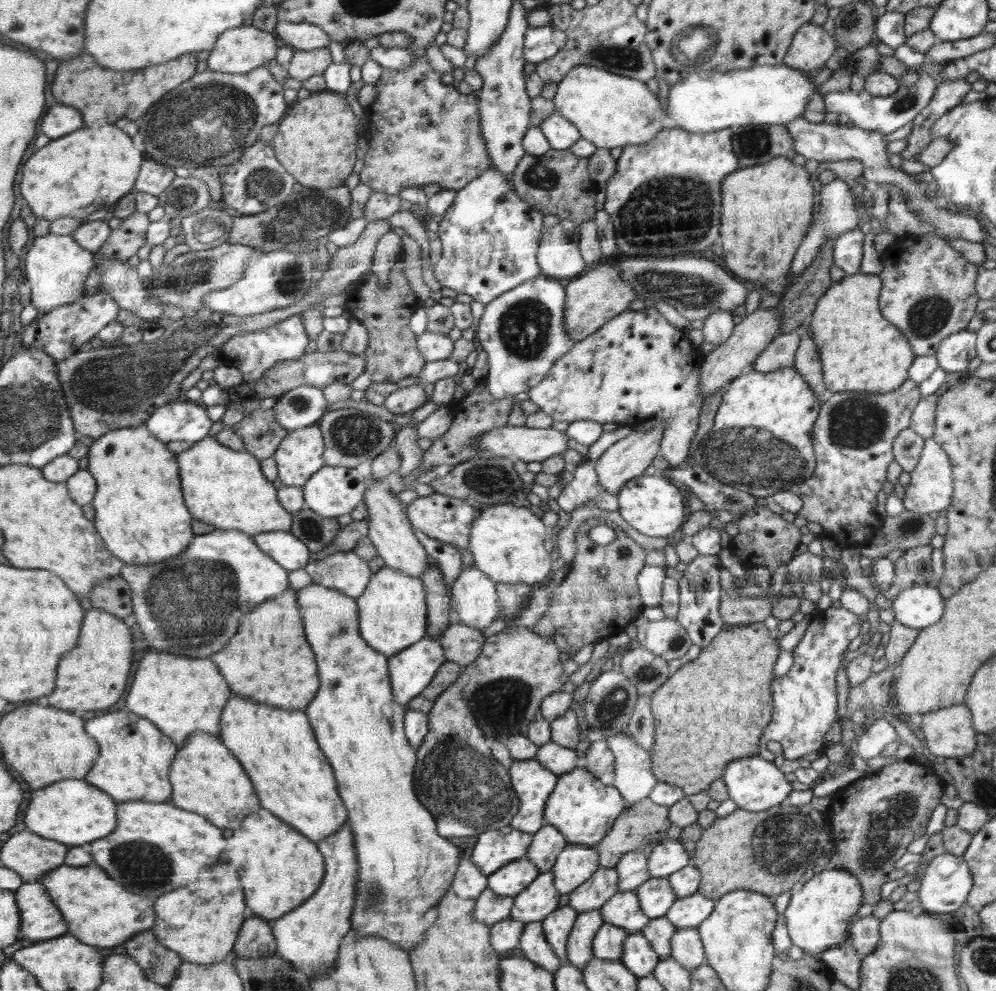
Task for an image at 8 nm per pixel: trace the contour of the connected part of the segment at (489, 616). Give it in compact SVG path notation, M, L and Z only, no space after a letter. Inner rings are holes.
M476 564L462 570L452 584L449 602L451 610L456 611L456 621L477 629L490 626L498 612L502 612L499 600L496 600L497 590L494 580L476 568Z

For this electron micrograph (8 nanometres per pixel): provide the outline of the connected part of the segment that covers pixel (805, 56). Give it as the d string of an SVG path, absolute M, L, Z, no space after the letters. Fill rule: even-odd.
M822 25L800 27L800 36L796 36L796 44L792 44L792 52L788 52L788 60L783 60L783 63L807 73L816 73L836 50L836 41Z

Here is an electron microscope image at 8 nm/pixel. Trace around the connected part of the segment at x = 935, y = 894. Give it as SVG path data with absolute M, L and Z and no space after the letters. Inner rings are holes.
M946 853L935 857L920 878L917 891L926 912L954 912L964 910L973 878L968 864L961 856Z

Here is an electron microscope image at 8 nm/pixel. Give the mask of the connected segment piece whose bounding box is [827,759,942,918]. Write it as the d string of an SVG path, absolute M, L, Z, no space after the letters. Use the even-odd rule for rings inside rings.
M907 759L891 763L876 774L853 783L846 798L836 800L830 807L827 817L837 849L827 869L846 869L858 877L864 887L864 904L856 911L858 918L872 915L880 902L882 884L914 871L913 867L896 870L894 864L910 842L924 836L930 814L934 814L940 804L940 792L940 780L926 767L916 766Z

